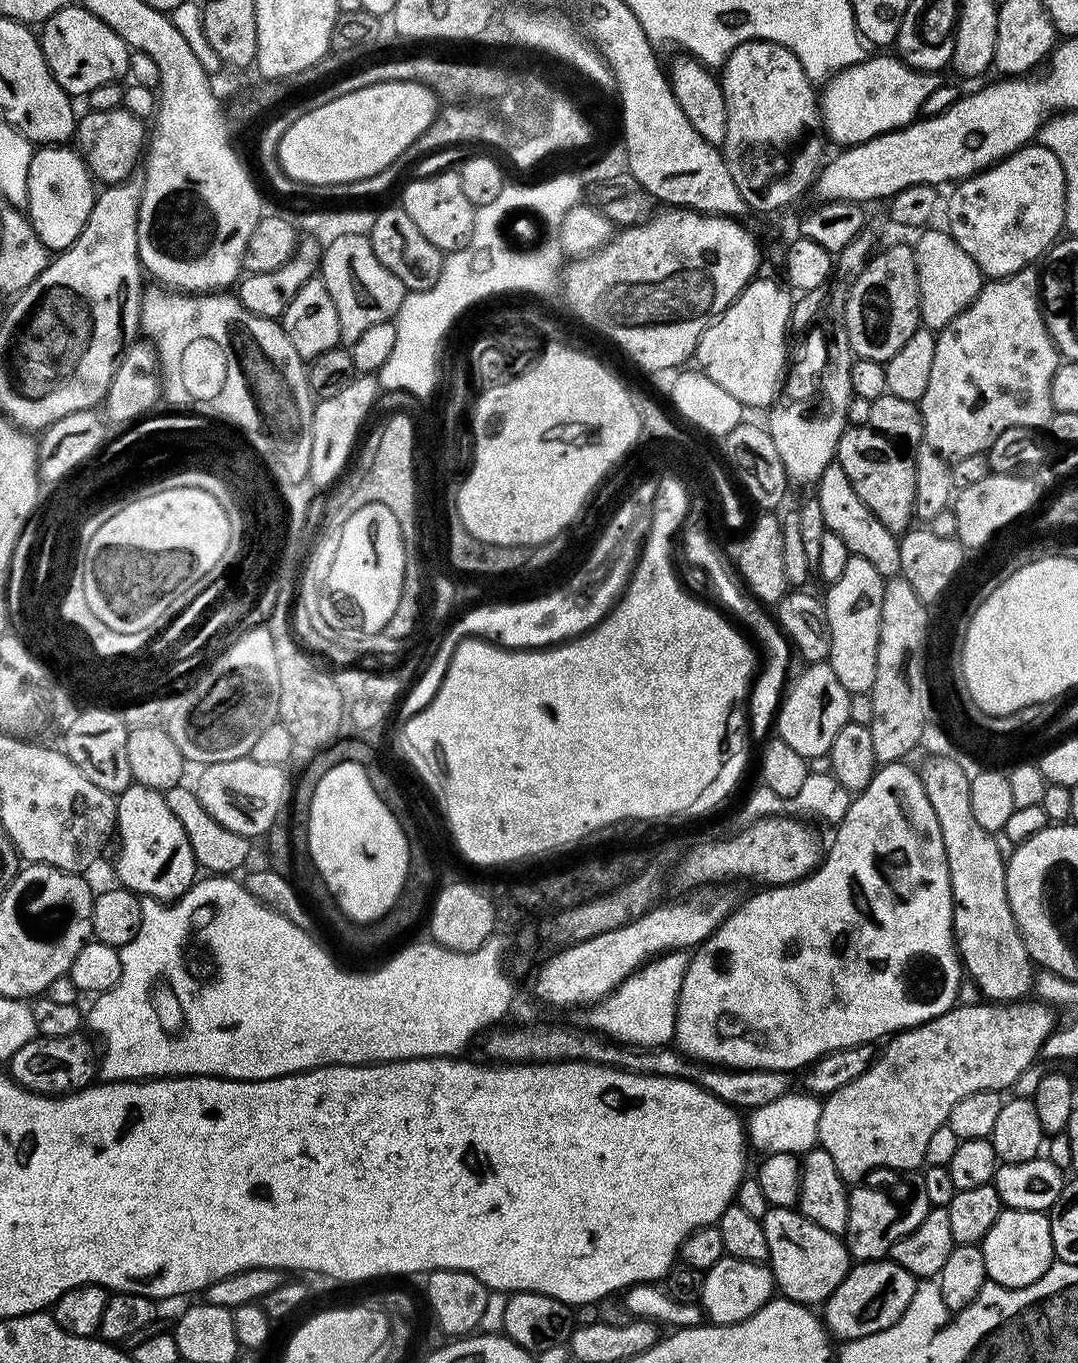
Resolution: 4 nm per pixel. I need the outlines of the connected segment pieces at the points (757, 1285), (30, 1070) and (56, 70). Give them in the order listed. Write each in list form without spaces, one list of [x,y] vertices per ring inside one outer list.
[[[725,1254],[703,1273],[698,1284],[698,1303],[703,1309],[703,1315],[711,1323],[741,1324],[755,1312],[762,1310],[762,1306],[766,1306],[773,1299],[776,1291],[776,1280],[767,1263],[746,1262],[742,1258]]]
[[[84,1034],[66,1038],[46,1038],[41,1036],[26,1042],[16,1054],[6,1061],[6,1071],[16,1084],[21,1084],[27,1092],[37,1092],[43,1096],[66,1096],[88,1087],[98,1076],[98,1052],[92,1049]]]
[[[79,6],[58,10],[58,14],[44,21],[38,32],[38,39],[42,46],[42,54],[58,86],[62,86],[62,90],[66,90],[73,98],[87,97],[90,90],[98,86],[106,86],[106,82],[123,81],[128,76],[128,53],[130,51],[128,45],[122,42],[122,38],[118,38],[118,34],[114,34],[114,30],[110,30],[110,26],[106,26],[106,22],[102,22],[102,18],[94,18],[90,10]]]

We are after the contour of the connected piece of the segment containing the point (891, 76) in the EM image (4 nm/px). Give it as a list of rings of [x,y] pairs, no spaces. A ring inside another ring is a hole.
[[[895,54],[871,56],[869,55],[860,63],[852,64],[849,68],[843,68],[842,71],[828,77],[823,85],[824,92],[822,88],[819,93],[818,103],[822,128],[831,143],[833,140],[834,143],[840,144],[836,146],[861,144],[875,136],[900,131],[901,128],[913,123],[921,115],[920,107],[940,88],[940,78],[942,78],[940,72],[920,72],[917,68],[912,68],[909,64],[904,63]]]

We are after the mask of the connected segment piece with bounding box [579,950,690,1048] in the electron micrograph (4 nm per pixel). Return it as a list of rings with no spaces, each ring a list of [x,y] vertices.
[[[687,951],[663,953],[643,970],[626,977],[608,996],[583,1009],[579,1023],[629,1048],[662,1048],[673,1043],[676,1035],[676,1007],[682,990],[682,978],[688,969]]]

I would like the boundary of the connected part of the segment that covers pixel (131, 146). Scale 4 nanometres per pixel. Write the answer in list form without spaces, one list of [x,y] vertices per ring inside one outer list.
[[[126,107],[112,110],[88,110],[77,119],[75,139],[84,140],[82,155],[88,165],[88,171],[97,181],[105,180],[105,185],[122,184],[133,175],[132,172],[141,163],[146,150],[145,121],[136,117]]]

